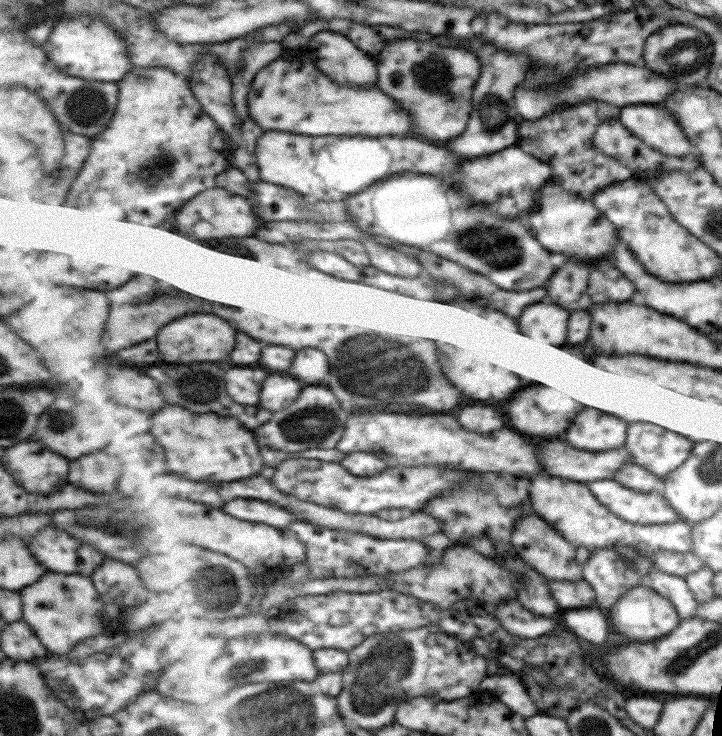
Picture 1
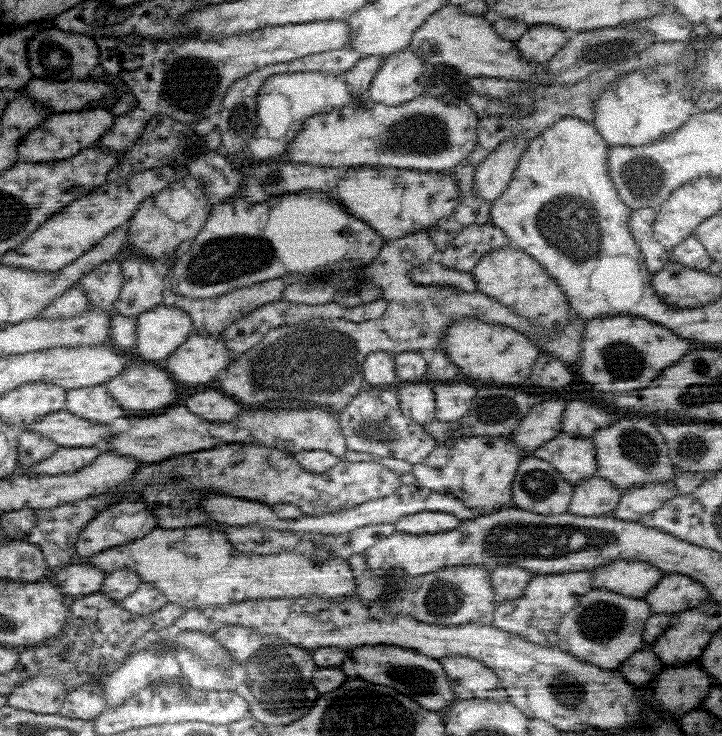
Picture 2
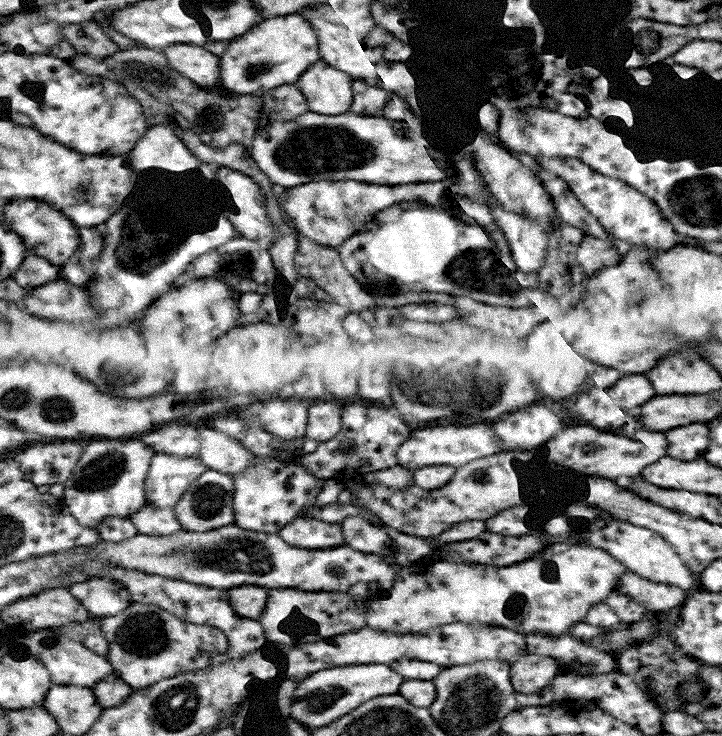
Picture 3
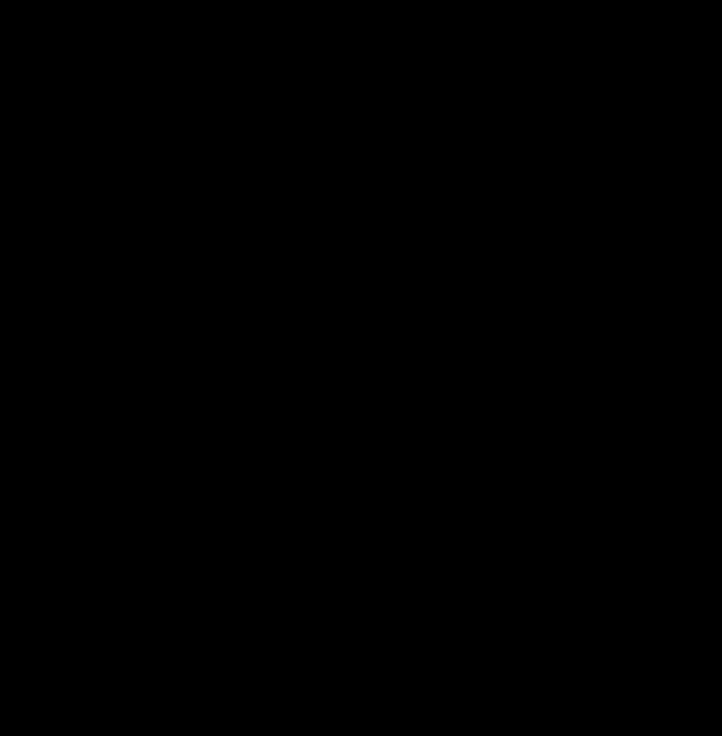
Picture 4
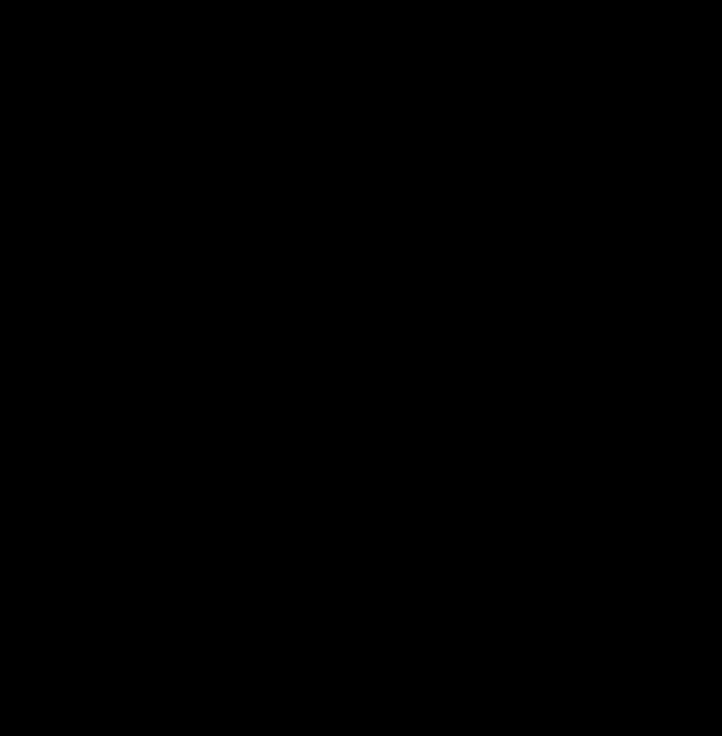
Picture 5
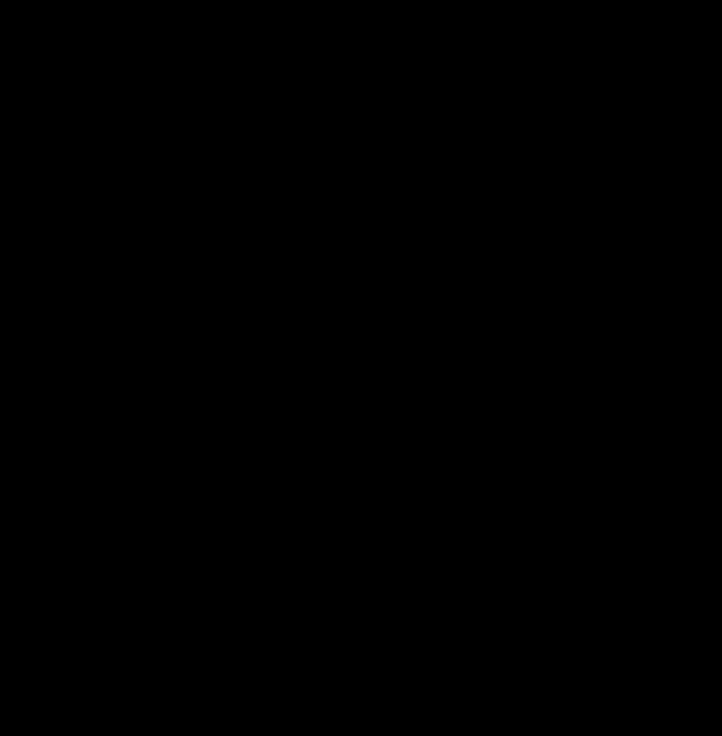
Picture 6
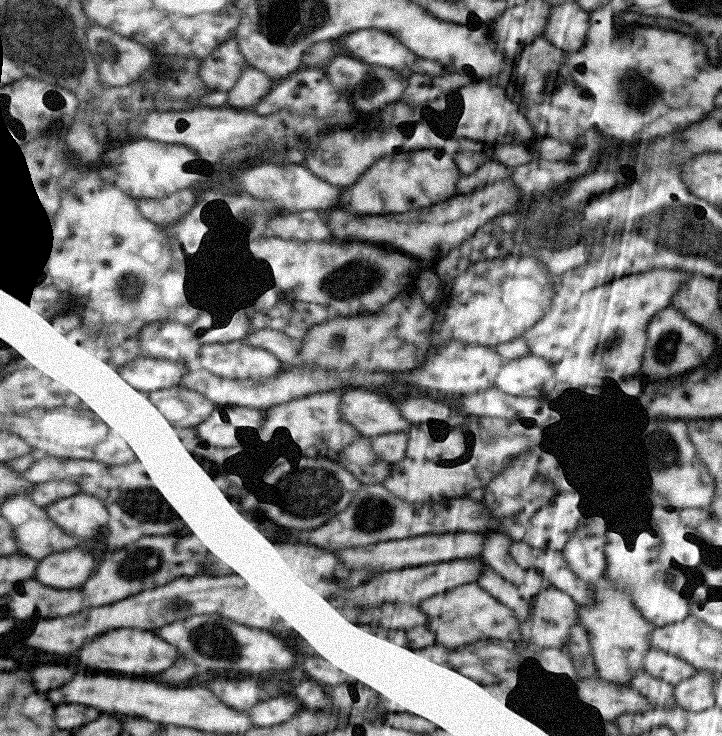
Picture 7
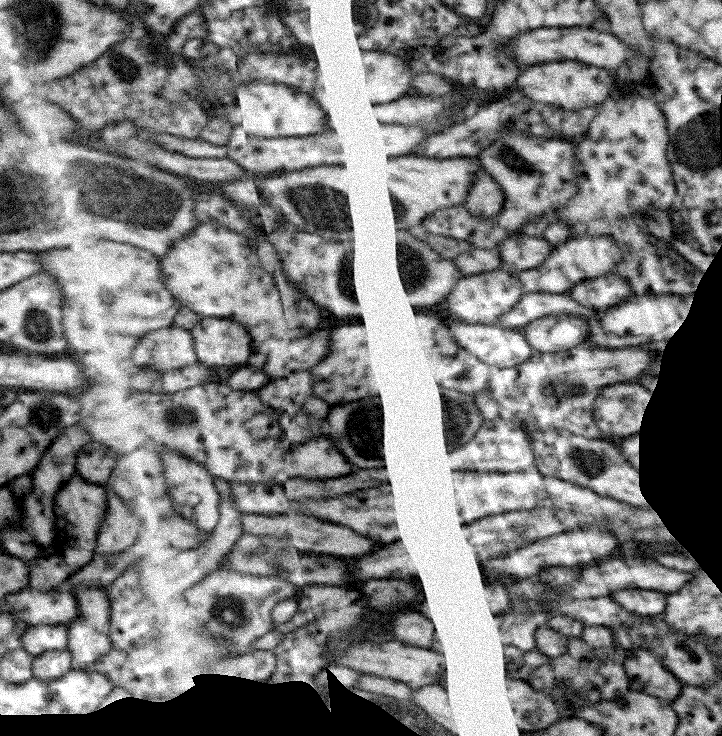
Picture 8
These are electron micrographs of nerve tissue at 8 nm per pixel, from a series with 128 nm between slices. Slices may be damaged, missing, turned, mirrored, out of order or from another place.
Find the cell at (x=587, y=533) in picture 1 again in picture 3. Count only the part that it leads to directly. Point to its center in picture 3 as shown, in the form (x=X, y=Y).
(x=691, y=477)

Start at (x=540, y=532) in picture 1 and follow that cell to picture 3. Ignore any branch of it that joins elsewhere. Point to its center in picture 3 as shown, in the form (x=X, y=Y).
(x=645, y=553)

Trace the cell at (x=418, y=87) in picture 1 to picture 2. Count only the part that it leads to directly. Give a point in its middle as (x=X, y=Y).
(x=287, y=99)

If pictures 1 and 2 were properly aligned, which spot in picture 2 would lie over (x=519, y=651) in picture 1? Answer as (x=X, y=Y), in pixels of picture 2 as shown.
(x=141, y=626)

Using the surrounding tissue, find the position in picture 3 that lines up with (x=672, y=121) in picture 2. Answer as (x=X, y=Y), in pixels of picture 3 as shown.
(x=50, y=136)

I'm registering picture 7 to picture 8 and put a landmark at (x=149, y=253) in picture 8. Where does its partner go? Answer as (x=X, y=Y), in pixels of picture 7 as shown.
(x=545, y=278)

